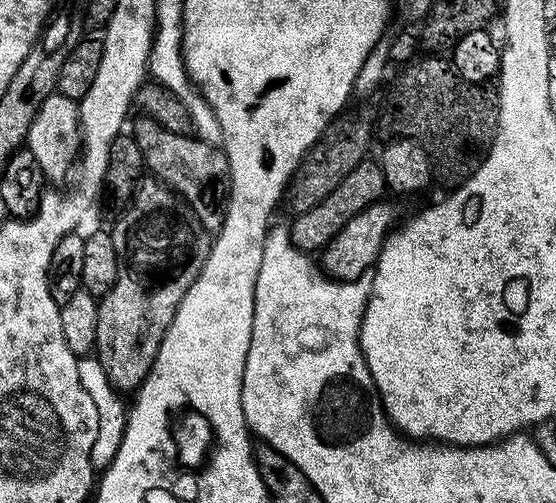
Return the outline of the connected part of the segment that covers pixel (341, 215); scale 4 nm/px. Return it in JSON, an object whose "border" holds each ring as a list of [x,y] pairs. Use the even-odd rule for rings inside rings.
{"border":[[[365,158],[358,166],[354,166],[354,170],[350,170],[350,174],[346,174],[346,178],[342,178],[340,185],[329,196],[318,202],[318,206],[295,217],[297,220],[290,224],[294,246],[309,254],[319,253],[332,241],[334,234],[338,234],[338,230],[342,230],[342,226],[354,218],[354,214],[375,204],[385,195],[384,192],[386,185],[379,163],[375,159]]]}

